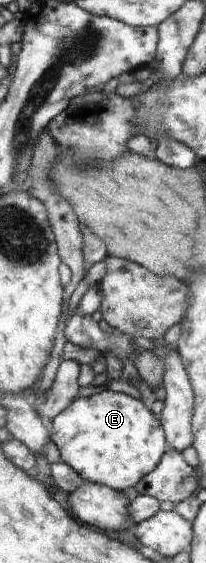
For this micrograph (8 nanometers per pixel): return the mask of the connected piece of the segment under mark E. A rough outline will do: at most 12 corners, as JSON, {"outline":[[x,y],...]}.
{"outline":[[78,398],[50,441],[83,481],[119,492],[168,448],[142,401]]}

